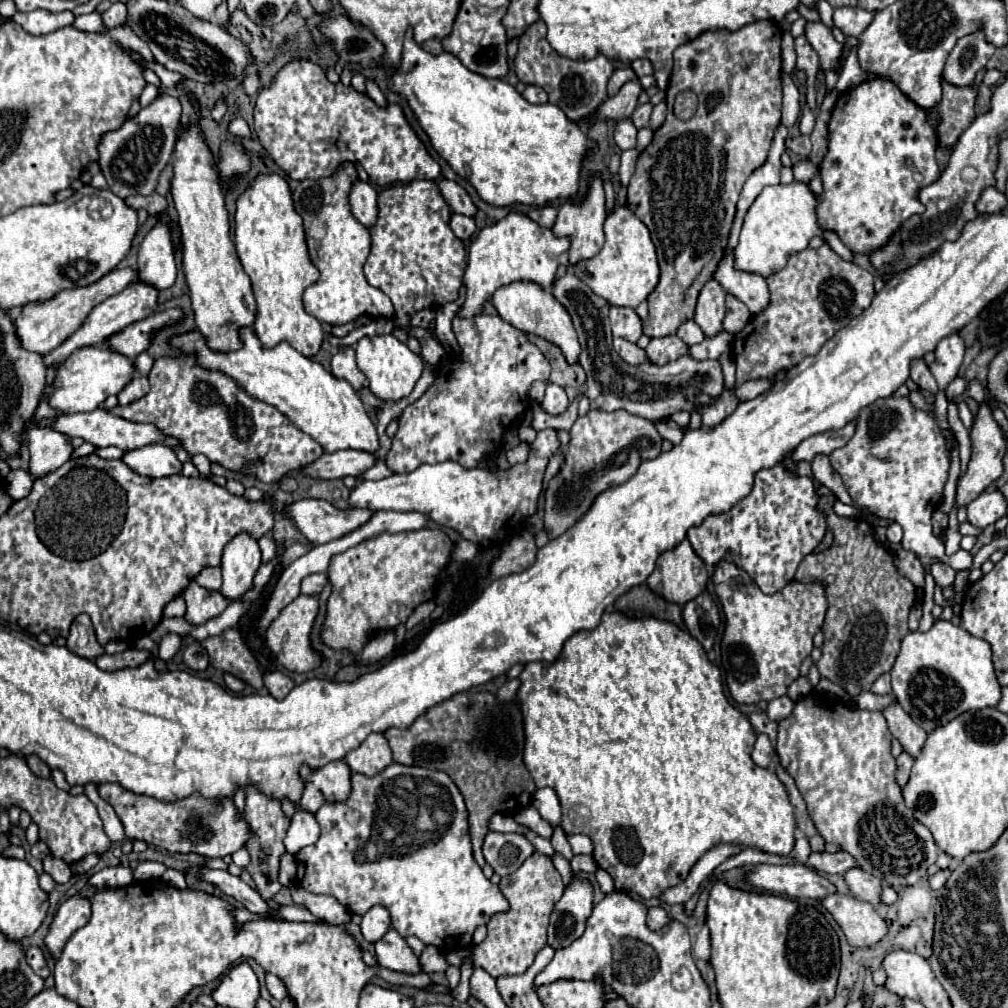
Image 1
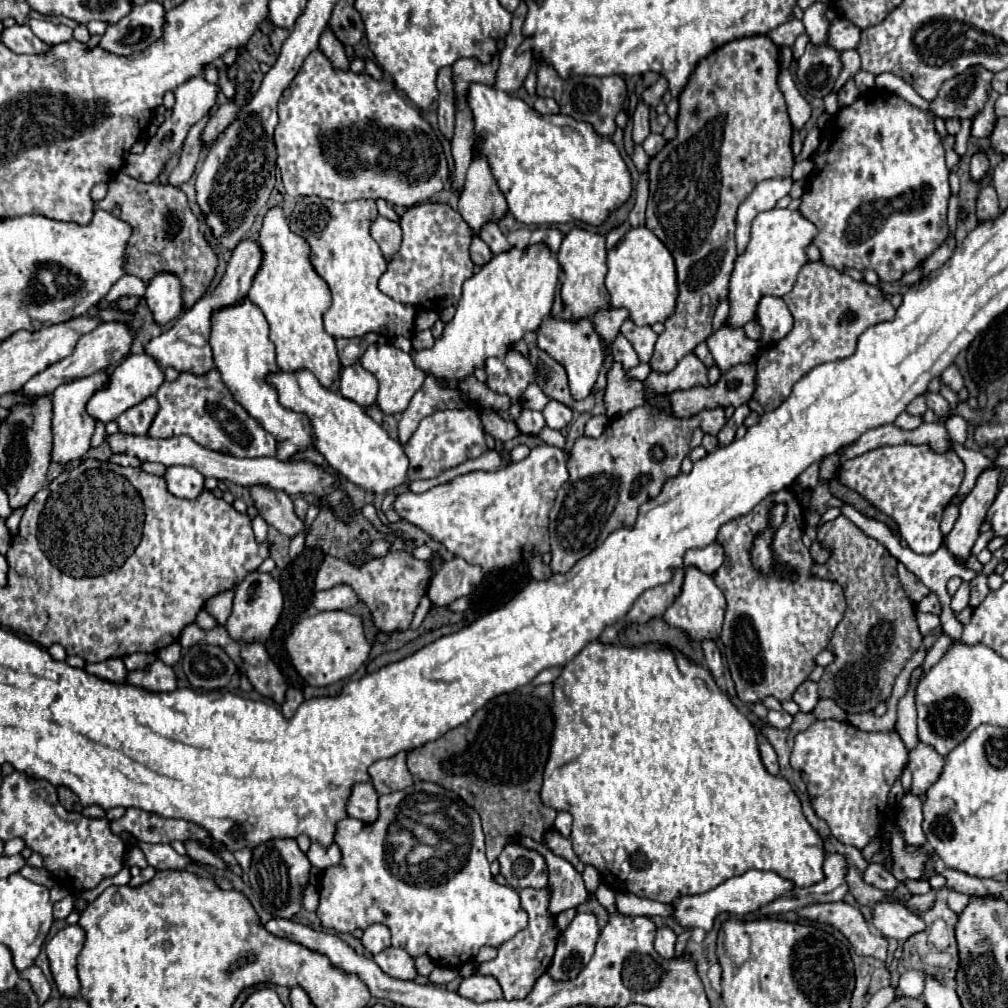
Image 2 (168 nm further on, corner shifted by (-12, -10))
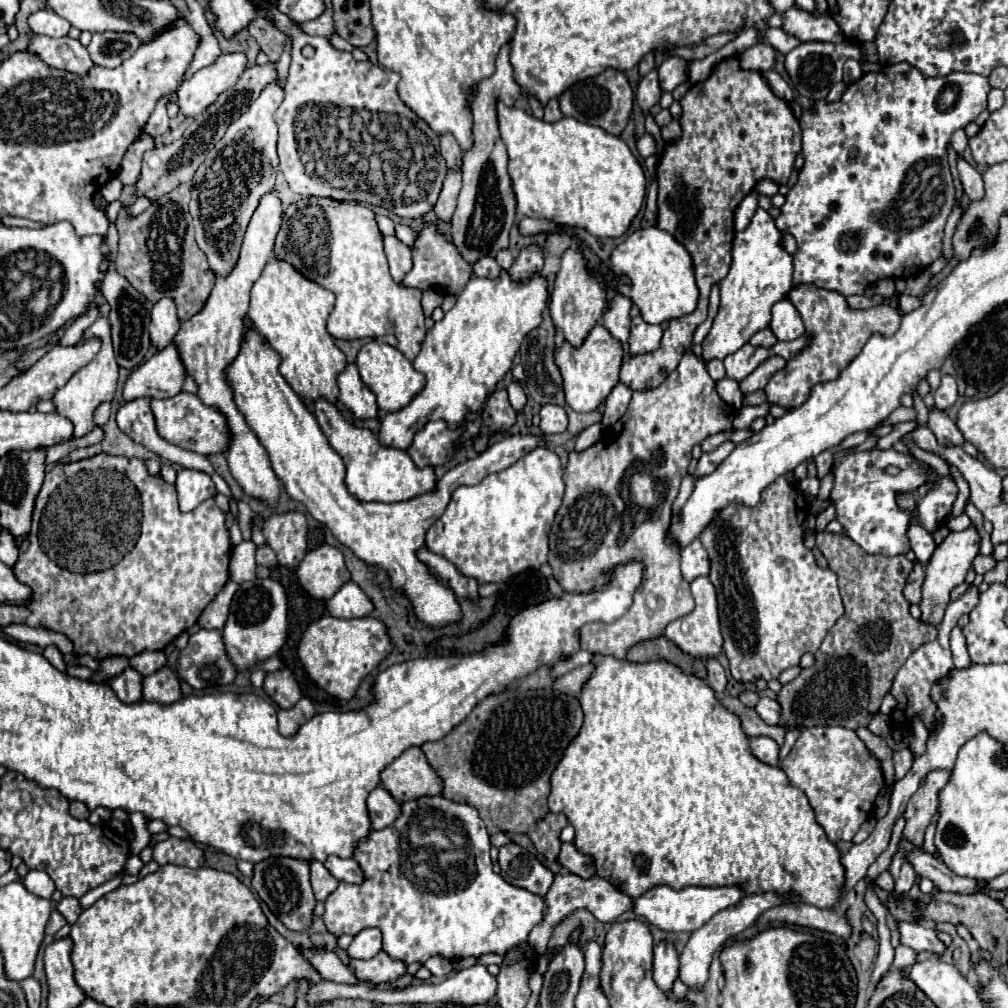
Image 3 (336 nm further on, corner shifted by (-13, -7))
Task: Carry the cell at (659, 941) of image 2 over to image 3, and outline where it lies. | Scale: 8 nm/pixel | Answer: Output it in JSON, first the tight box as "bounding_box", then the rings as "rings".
{"bounding_box":[654,940,678,990],"rings":[[[660,940],[654,946],[654,980],[662,990],[670,990],[678,976],[678,952],[672,942]]]}

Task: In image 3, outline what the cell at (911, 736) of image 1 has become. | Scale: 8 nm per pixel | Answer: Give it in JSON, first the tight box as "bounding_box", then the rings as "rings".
{"bounding_box":[904,770,950,844],"rings":[[[932,770],[924,776],[920,788],[916,790],[916,794],[910,798],[908,808],[904,812],[906,816],[906,828],[904,828],[904,836],[908,840],[912,840],[914,844],[922,844],[924,840],[924,830],[930,824],[932,816],[936,814],[938,808],[938,792],[940,788],[944,788],[944,784],[948,782],[950,770]]]}

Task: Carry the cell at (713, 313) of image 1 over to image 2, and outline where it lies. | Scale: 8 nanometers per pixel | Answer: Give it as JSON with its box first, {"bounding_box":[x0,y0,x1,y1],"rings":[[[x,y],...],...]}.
{"bounding_box":[707,327,765,373],"rings":[[[721,327],[717,333],[713,333],[707,339],[707,347],[721,373],[727,373],[735,365],[753,363],[753,359],[761,357],[765,351],[765,347],[761,347],[757,341],[745,337],[743,329],[731,327]]]}

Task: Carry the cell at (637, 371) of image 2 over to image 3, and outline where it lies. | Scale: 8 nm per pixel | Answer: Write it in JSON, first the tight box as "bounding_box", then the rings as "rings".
{"bounding_box":[602,382,632,428],"rings":[[[618,382],[612,392],[608,394],[606,402],[604,402],[604,418],[602,418],[602,424],[608,428],[612,426],[628,408],[628,402],[630,402],[630,396],[632,396],[632,390],[624,384],[624,382]]]}

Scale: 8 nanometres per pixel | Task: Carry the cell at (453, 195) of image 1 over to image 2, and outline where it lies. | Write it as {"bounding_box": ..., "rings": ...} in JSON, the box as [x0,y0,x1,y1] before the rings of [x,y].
{"bounding_box":[481,223,511,255],"rings":[[[487,223],[487,225],[481,229],[481,239],[489,245],[489,249],[493,251],[493,255],[499,255],[499,253],[511,249],[511,245],[507,243],[505,235],[499,231],[499,227],[497,227],[495,223]]]}

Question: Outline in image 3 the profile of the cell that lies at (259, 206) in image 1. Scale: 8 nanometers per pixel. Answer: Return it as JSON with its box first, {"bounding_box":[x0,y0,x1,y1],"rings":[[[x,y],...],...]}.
{"bounding_box":[248,260,346,404],"rings":[[[270,260],[262,276],[252,286],[248,318],[268,344],[282,356],[280,374],[306,404],[326,398],[336,402],[336,376],[346,366],[346,356],[334,346],[334,338],[326,332],[326,318],[334,308],[334,296],[314,280],[302,276],[286,260]]]}

